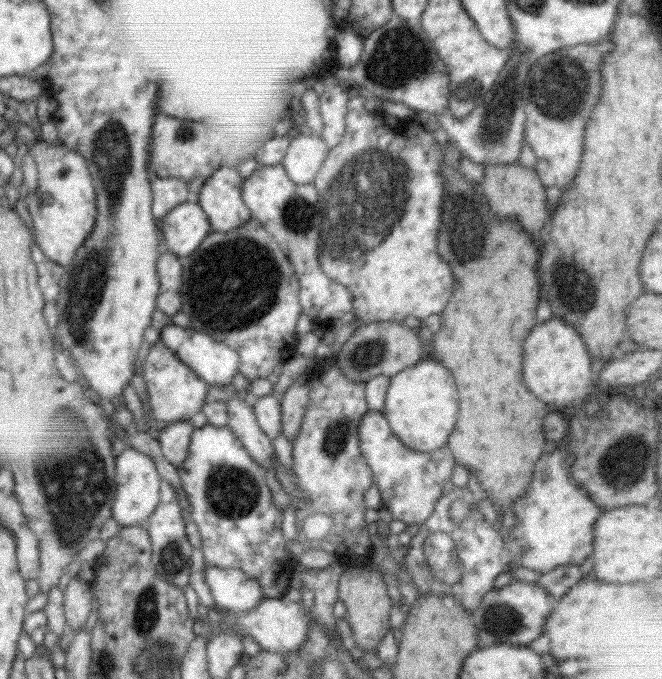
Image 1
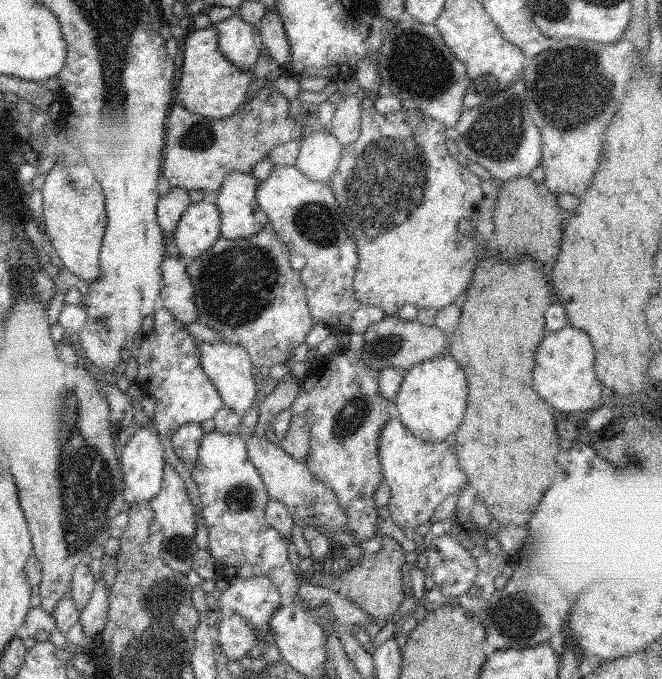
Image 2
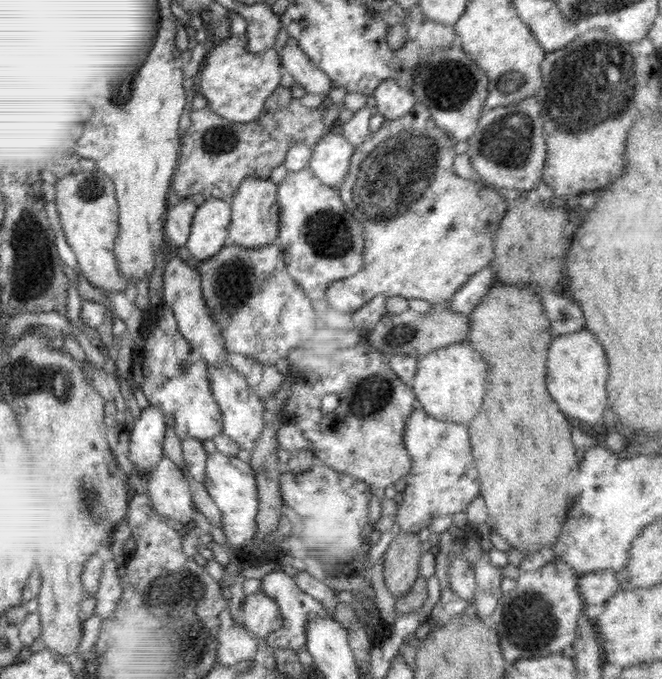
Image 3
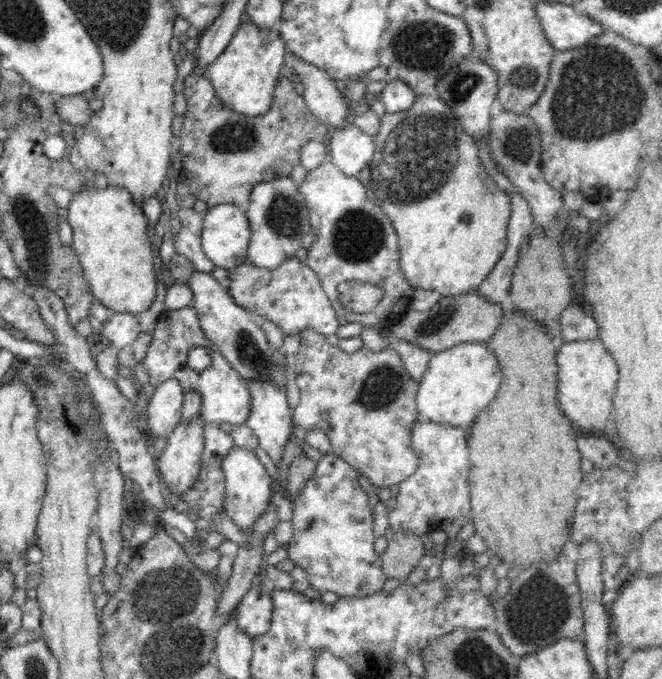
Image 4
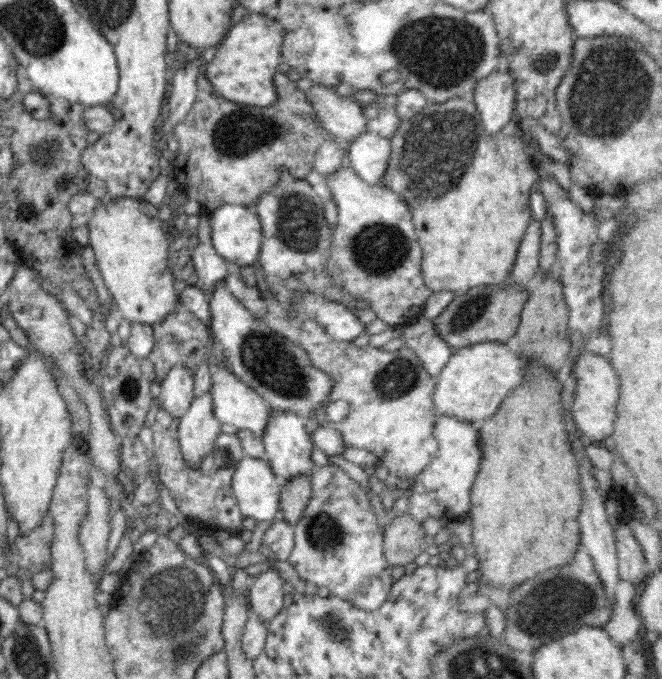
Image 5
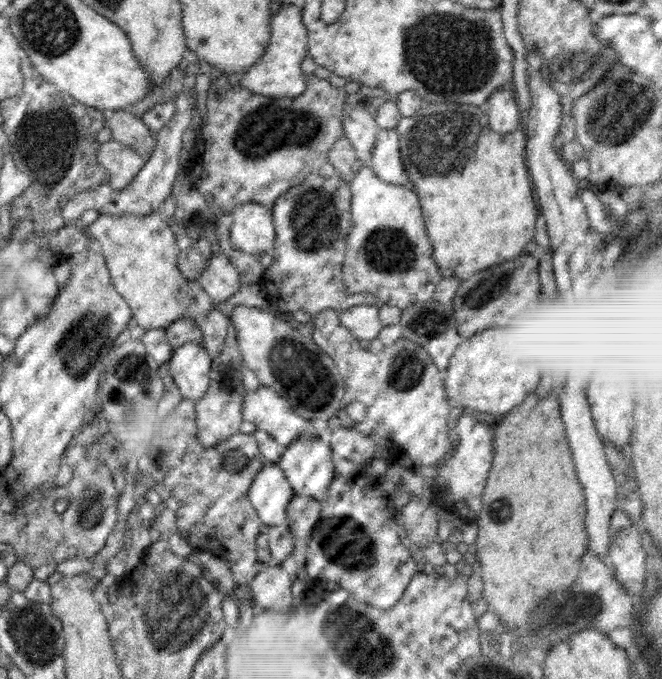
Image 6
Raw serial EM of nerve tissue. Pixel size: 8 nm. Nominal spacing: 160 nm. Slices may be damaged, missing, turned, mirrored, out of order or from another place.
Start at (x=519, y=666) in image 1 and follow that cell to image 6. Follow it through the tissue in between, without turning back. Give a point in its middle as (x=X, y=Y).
(x=590, y=678)

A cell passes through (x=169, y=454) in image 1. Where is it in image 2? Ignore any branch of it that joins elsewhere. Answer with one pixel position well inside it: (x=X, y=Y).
(x=185, y=442)

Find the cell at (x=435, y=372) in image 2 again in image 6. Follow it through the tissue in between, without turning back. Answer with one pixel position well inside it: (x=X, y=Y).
(x=494, y=370)

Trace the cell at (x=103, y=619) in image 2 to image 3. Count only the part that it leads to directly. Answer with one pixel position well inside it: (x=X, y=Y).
(x=110, y=591)

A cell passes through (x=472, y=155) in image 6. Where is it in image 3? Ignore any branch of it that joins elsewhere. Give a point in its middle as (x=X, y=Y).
(x=427, y=236)

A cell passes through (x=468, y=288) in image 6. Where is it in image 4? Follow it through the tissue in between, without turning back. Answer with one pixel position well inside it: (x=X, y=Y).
(x=469, y=318)

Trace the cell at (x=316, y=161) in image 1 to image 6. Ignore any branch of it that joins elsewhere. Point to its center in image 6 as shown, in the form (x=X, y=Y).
(x=386, y=162)

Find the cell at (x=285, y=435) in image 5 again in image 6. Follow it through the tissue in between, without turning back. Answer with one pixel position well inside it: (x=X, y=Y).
(x=308, y=464)

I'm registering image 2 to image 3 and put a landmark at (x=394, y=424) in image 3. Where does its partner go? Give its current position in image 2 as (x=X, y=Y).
(x=384, y=431)

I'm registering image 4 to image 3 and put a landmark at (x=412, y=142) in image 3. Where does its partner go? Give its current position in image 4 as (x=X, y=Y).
(x=414, y=135)

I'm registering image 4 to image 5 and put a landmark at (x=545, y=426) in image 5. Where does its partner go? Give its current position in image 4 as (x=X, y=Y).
(x=548, y=422)

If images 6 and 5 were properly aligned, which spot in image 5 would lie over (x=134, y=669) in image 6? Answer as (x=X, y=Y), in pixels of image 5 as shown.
(x=136, y=672)

